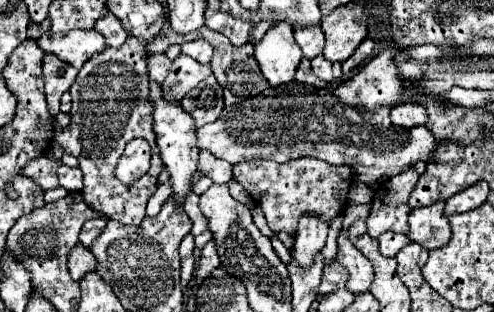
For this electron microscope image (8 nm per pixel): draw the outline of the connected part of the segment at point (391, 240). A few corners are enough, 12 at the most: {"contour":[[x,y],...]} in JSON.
{"contour":[[386,232],[378,238],[380,252],[394,258],[410,240],[406,234]]}

